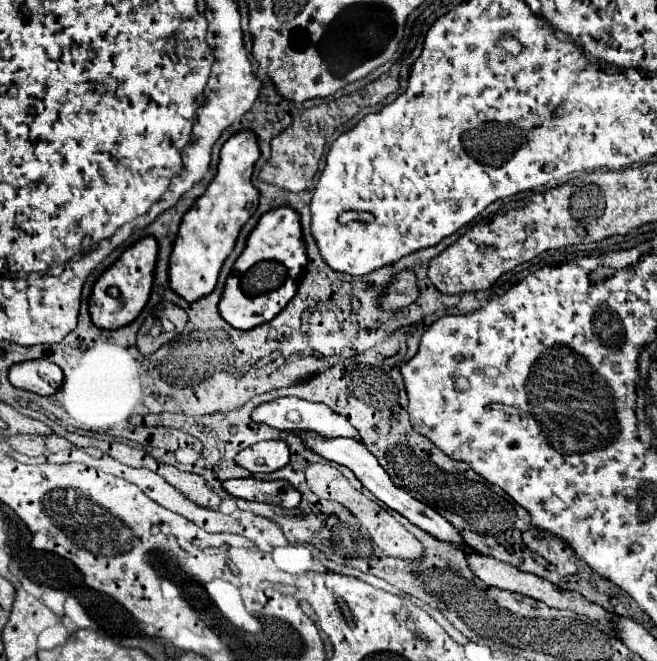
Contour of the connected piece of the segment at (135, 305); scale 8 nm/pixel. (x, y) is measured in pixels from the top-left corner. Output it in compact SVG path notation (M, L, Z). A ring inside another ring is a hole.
M142 237L136 241L132 247L128 247L122 257L100 275L96 281L92 295L90 295L90 317L96 327L100 329L120 329L128 323L132 323L144 305L148 303L150 291L152 291L152 281L154 281L154 269L156 269L156 259L158 259L158 243L154 237ZM108 287L118 287L120 297L114 299L108 295Z

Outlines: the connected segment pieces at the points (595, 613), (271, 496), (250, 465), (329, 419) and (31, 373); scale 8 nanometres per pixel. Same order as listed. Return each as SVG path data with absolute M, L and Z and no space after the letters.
M466 555L468 557L468 565L472 569L472 573L482 579L486 585L492 585L492 587L500 587L500 589L506 589L506 591L512 591L512 593L520 593L520 595L526 595L526 597L532 597L532 599L538 599L542 603L546 603L548 607L554 607L554 609L570 609L570 611L576 611L580 615L586 615L590 619L602 619L606 617L606 621L612 621L614 613L598 607L596 603L590 603L588 599L584 599L580 593L576 591L564 591L556 585L552 585L550 581L538 577L538 575L532 575L532 573L522 573L518 571L514 565L510 563L502 563L502 561L496 561L494 557L486 557L486 555Z
M230 479L224 489L234 497L242 497L248 501L272 503L284 509L294 509L300 503L300 491L284 479L278 481L262 481L262 479Z
M260 441L238 453L236 463L250 473L270 473L282 469L290 461L290 449L286 441Z
M280 397L280 399L274 399L270 403L262 403L260 407L254 409L252 413L254 421L258 423L266 423L270 427L276 427L276 429L288 429L288 431L312 431L316 433L318 437L322 439L336 439L336 437L350 437L354 441L362 441L358 431L354 431L354 427L348 423L346 417L334 413L328 405L324 403L308 403L304 399L296 399L296 397Z
M48 359L22 361L10 367L8 379L12 385L38 393L38 395L54 395L62 385L62 369Z

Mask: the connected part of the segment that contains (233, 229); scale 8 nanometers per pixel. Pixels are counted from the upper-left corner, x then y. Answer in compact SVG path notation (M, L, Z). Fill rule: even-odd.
M248 129L234 133L222 145L216 177L206 193L182 217L170 257L170 287L190 303L214 291L218 273L226 257L232 253L240 229L258 207L260 191L252 185L252 171L258 157L260 149L256 135Z

